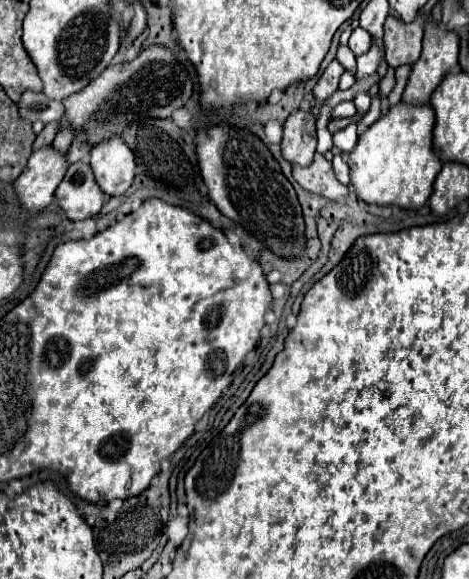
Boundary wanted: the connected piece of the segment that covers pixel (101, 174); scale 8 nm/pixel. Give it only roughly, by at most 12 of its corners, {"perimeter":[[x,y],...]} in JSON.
{"perimeter":[[121,137],[91,149],[97,185],[121,197],[135,157]]}

